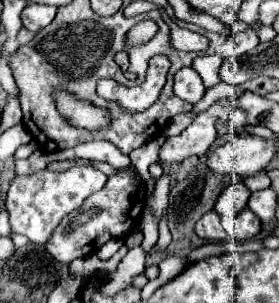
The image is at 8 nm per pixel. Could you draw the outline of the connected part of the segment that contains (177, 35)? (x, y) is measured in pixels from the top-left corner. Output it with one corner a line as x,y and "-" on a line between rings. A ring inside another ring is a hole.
166,17
166,23
172,29
172,47
176,47
178,51
200,51
202,53
208,49
209,41
205,36
174,25
174,21
170,17

